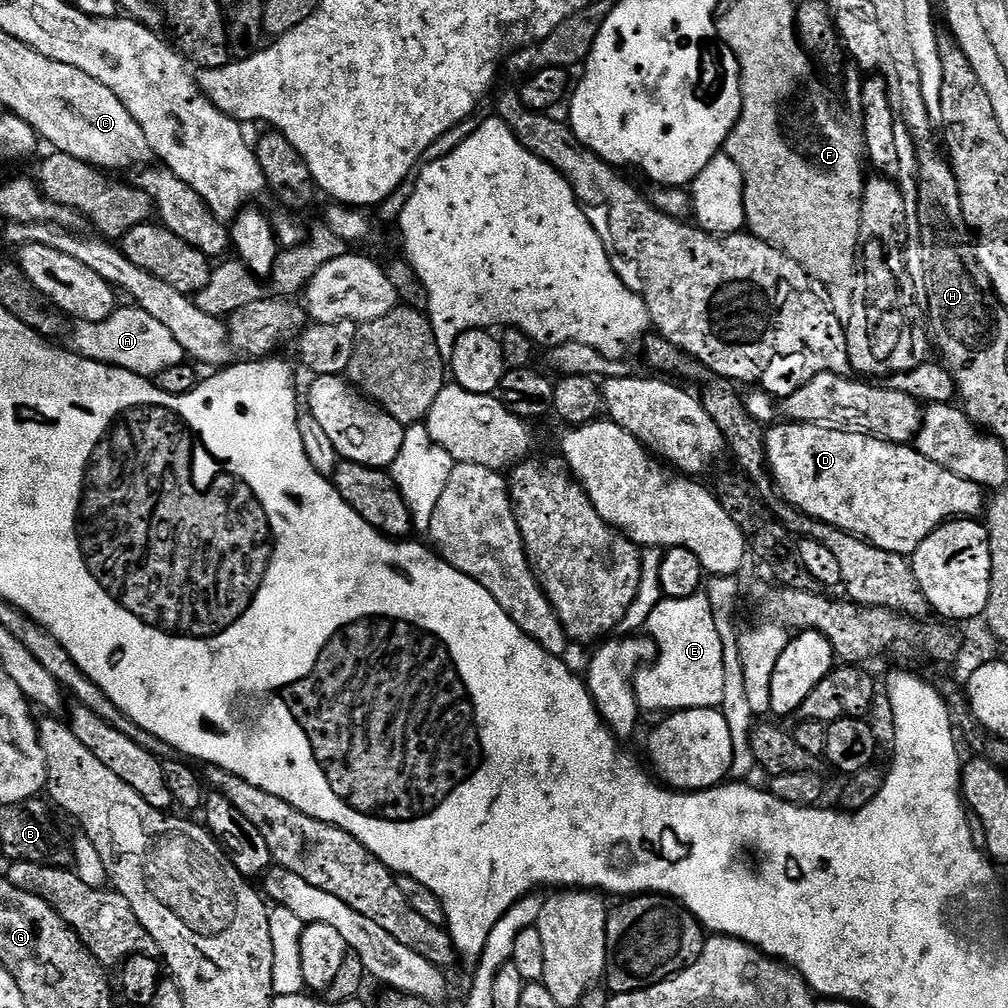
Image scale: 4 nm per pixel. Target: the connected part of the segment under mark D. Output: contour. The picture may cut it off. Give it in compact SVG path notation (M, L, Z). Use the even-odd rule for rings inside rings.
M783 423L769 427L764 434L768 471L772 473L777 493L799 512L841 528L851 536L860 536L882 550L911 557L934 530L949 520L976 518L985 511L985 489L966 478L958 478L958 474L950 474L938 462L930 462L914 446L882 442L822 424Z

